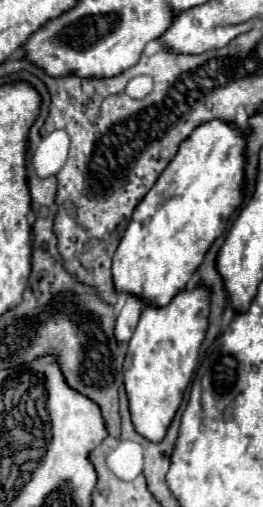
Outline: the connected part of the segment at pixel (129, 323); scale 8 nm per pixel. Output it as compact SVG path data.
M127 297L125 301L125 307L121 309L119 317L117 317L117 323L115 323L115 339L117 343L127 343L133 335L133 329L141 317L141 309L143 309L143 303L137 299L137 297Z

